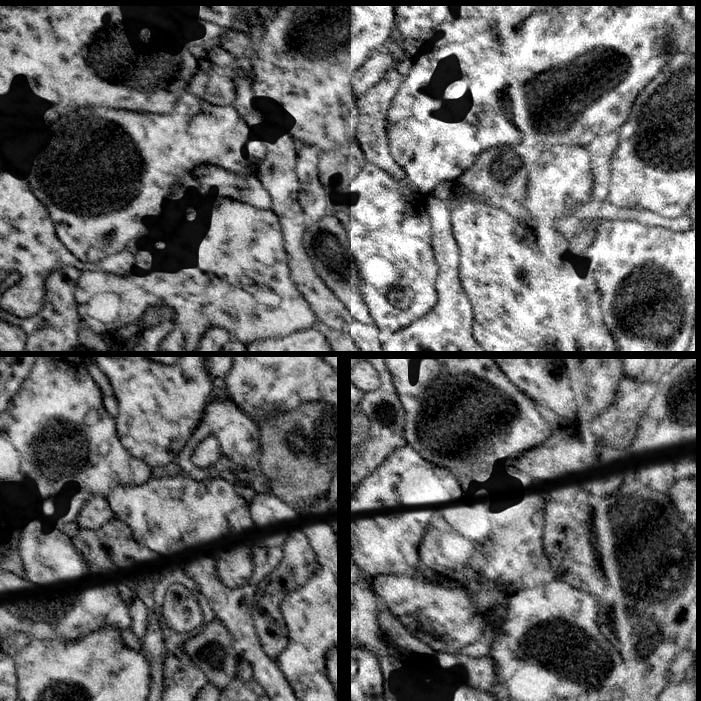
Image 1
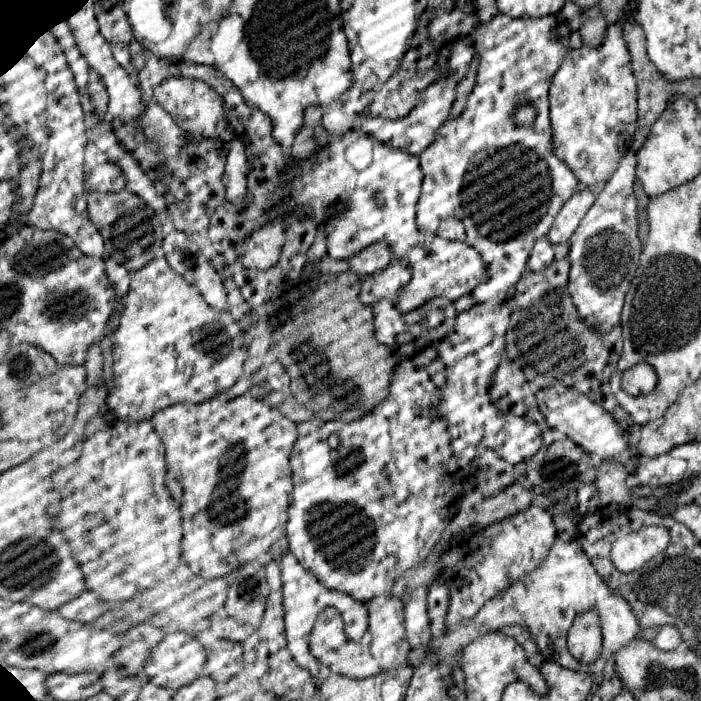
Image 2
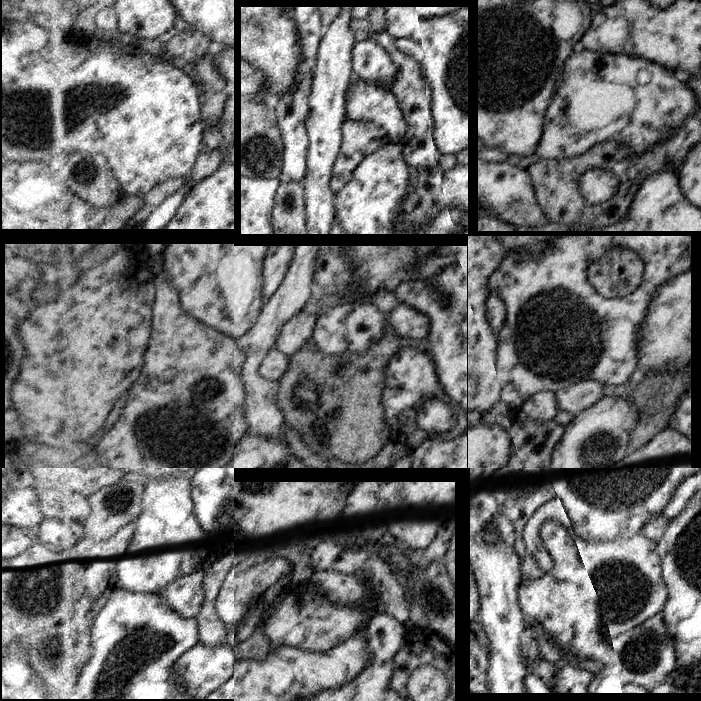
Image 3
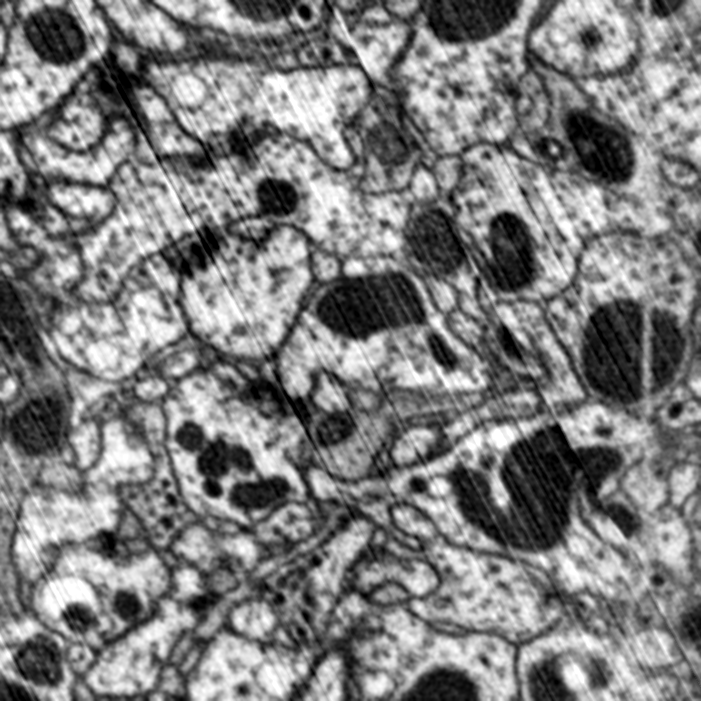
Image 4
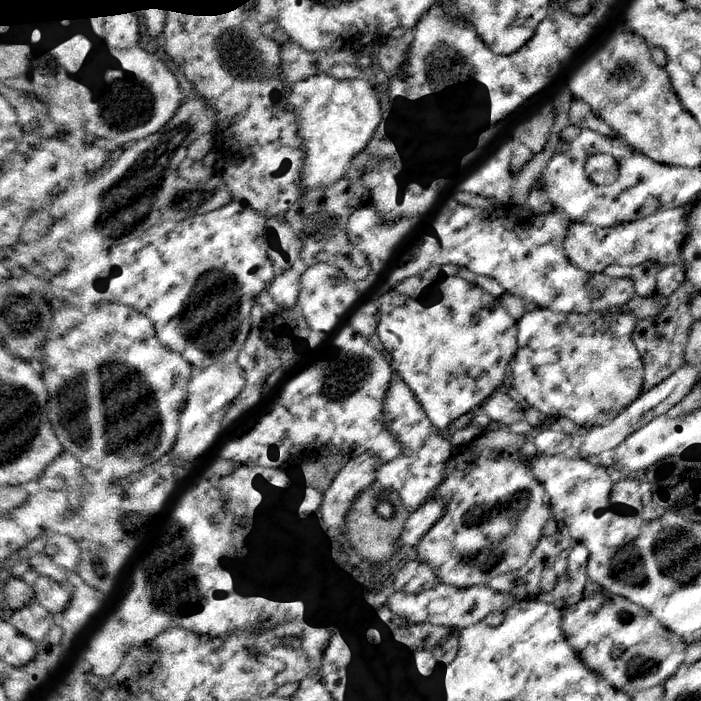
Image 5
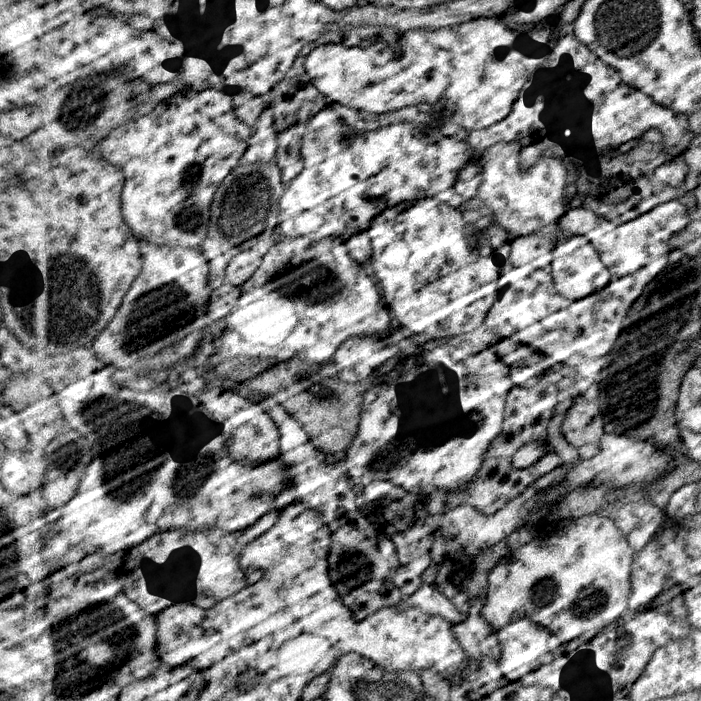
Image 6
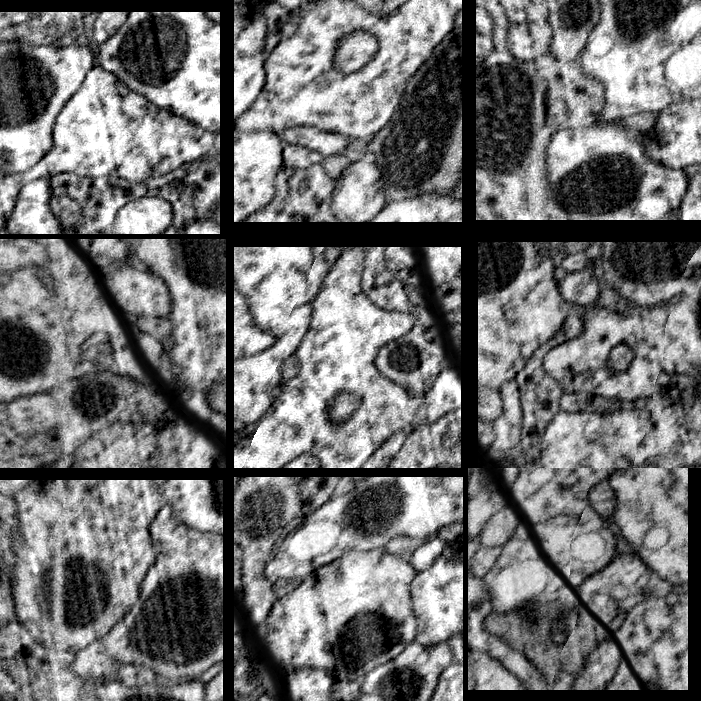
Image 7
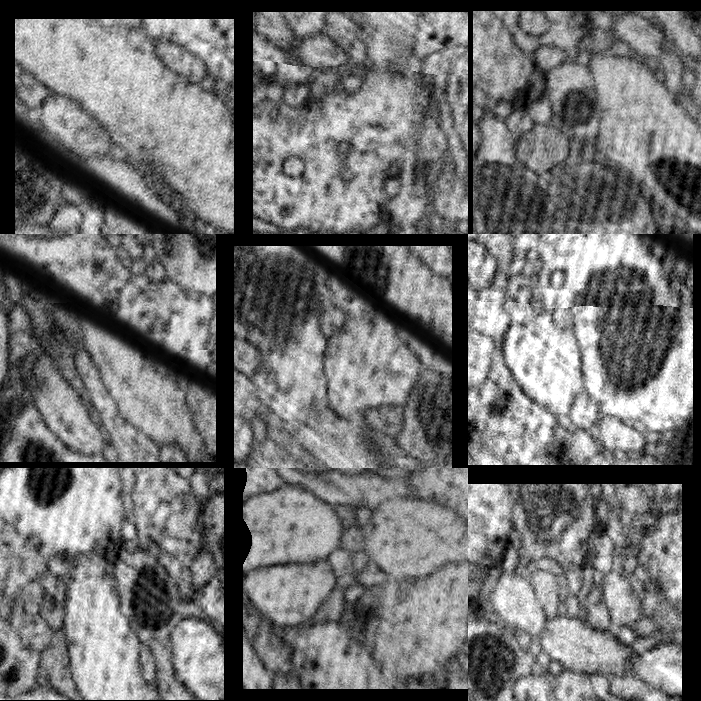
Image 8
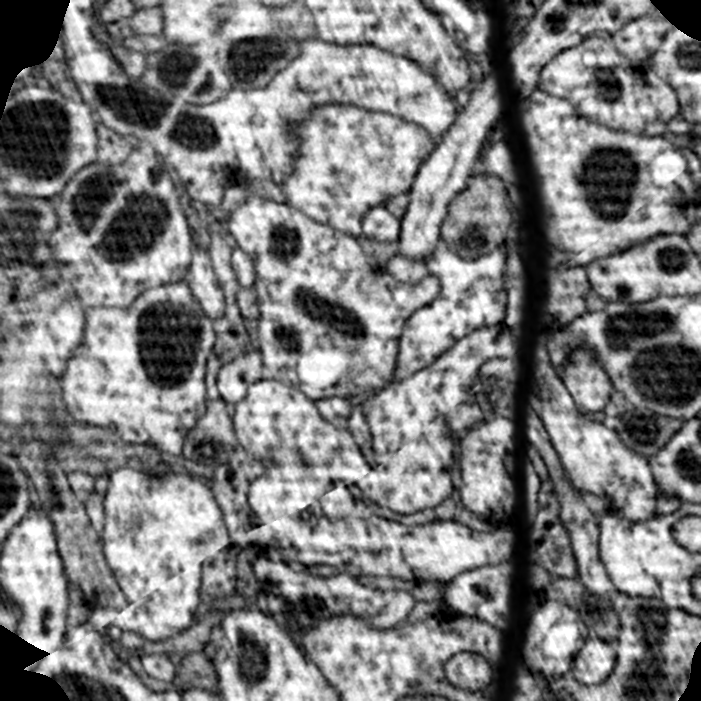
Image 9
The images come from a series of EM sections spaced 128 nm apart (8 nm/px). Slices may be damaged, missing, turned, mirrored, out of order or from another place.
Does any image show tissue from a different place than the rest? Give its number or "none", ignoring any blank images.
8

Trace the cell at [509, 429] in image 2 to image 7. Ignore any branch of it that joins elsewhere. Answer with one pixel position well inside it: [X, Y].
[660, 666]

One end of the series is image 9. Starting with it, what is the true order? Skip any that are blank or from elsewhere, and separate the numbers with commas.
9, 5, 4, 6, 7, 1, 3, 2

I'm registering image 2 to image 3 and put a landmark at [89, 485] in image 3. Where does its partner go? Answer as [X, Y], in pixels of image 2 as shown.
[214, 604]

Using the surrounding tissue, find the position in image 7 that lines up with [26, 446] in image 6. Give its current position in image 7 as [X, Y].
[529, 17]

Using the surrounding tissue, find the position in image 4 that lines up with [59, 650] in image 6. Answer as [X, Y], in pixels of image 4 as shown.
[602, 680]

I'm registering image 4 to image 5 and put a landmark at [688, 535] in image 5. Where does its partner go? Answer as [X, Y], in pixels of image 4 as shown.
[29, 489]

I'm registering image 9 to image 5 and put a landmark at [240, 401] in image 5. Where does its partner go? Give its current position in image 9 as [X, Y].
[235, 285]

